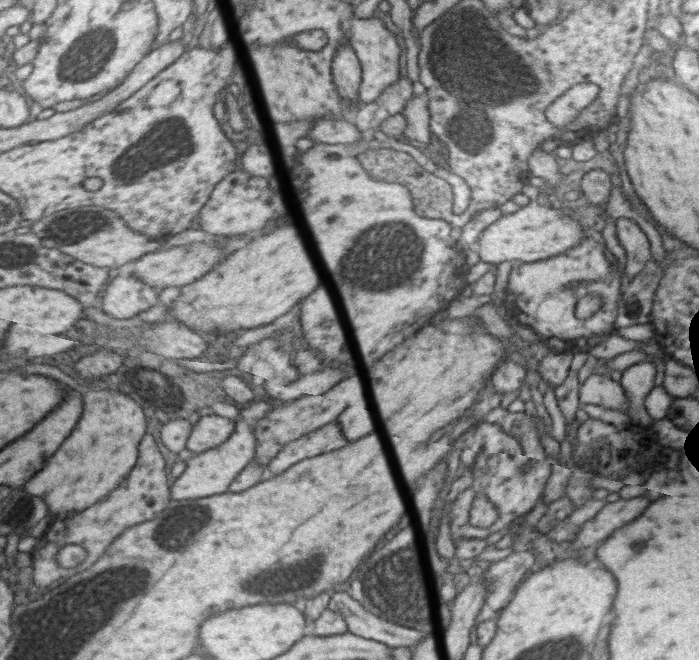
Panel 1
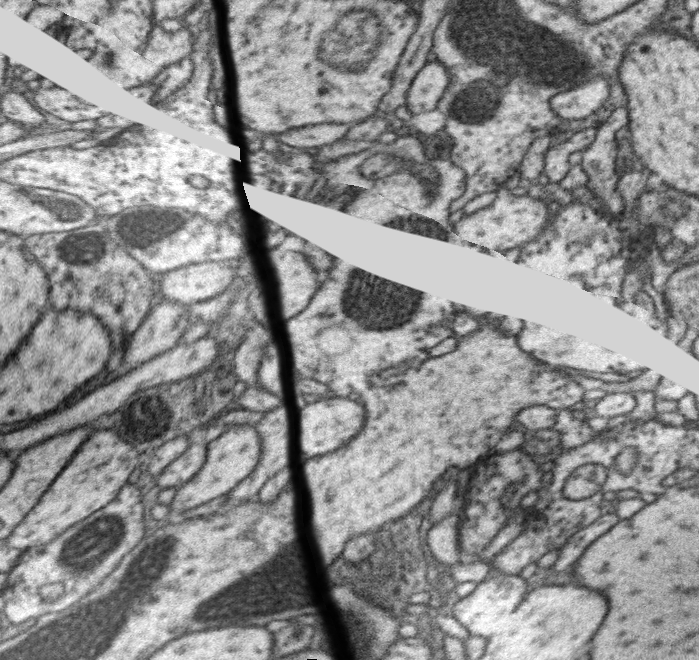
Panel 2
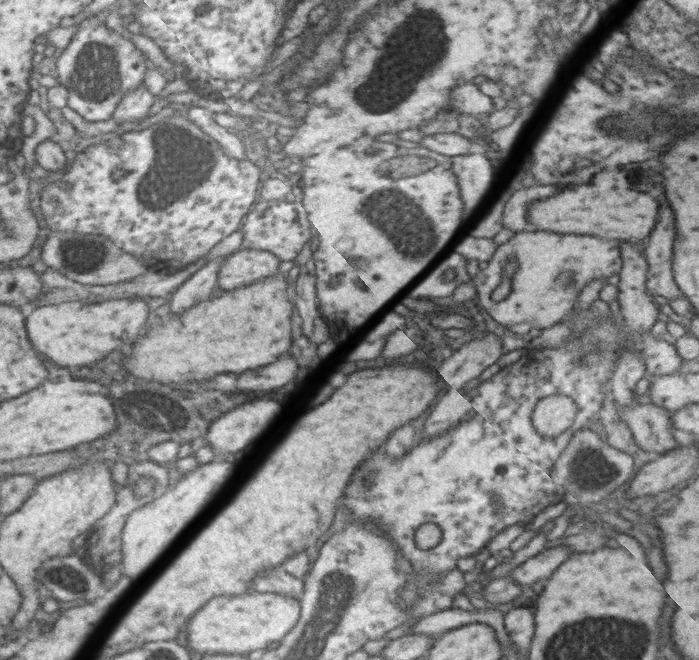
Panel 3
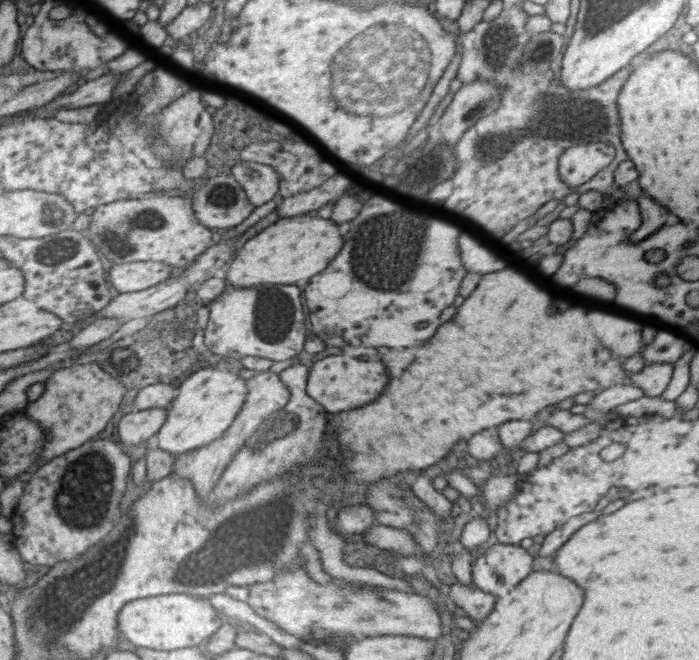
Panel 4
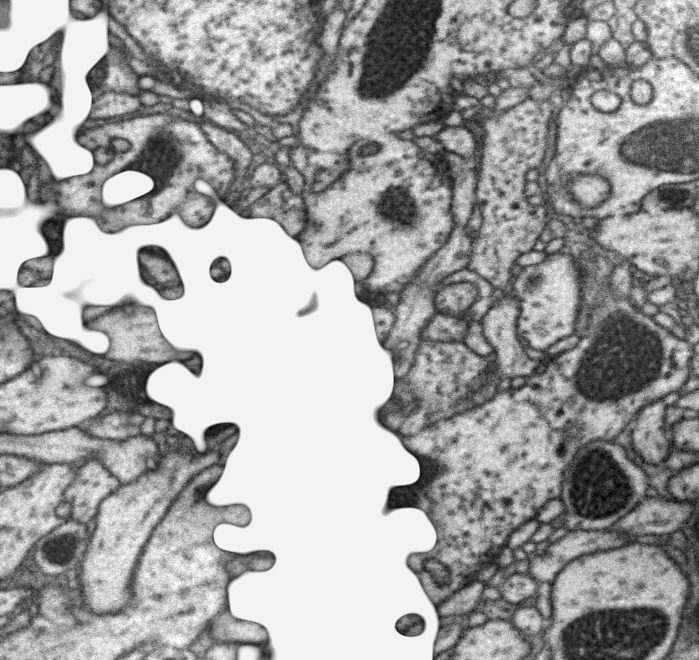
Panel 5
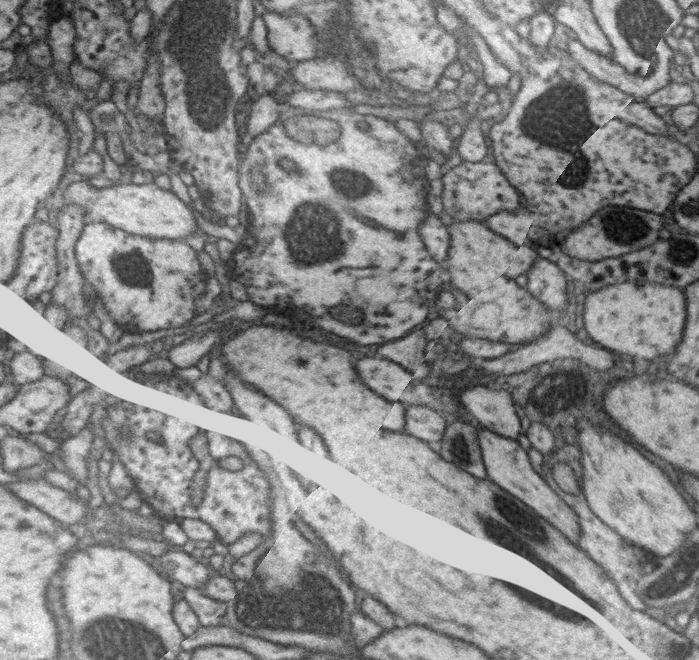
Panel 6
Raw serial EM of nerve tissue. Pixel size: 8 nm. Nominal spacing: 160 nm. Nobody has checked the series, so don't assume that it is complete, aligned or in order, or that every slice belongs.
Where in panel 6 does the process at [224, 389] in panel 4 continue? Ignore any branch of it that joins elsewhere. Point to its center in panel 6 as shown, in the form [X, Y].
[506, 463]

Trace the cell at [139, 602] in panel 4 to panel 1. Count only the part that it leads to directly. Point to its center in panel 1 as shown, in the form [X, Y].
[249, 635]

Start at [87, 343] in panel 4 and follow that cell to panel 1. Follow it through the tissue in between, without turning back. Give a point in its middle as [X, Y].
[128, 295]

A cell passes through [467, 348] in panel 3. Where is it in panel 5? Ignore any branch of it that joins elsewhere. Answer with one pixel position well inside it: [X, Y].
[499, 326]

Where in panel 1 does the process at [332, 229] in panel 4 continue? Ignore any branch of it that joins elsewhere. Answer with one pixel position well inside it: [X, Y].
[270, 277]

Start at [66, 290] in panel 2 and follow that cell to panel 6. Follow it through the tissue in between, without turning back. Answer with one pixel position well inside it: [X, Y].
[682, 260]

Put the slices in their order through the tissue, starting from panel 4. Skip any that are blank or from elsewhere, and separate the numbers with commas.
4, 2, 1, 6, 3, 5

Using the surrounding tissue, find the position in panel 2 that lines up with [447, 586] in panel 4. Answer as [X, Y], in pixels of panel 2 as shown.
[414, 628]

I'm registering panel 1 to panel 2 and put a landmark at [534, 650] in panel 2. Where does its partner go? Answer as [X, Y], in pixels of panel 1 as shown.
[531, 635]

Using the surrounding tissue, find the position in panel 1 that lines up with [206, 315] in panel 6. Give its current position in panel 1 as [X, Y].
[493, 325]

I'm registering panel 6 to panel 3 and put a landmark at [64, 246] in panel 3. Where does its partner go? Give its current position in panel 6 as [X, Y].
[656, 218]

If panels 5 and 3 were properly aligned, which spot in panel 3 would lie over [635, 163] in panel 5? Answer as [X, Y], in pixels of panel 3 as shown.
[609, 139]

